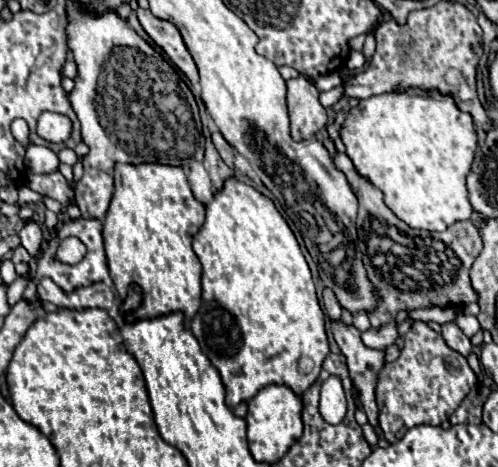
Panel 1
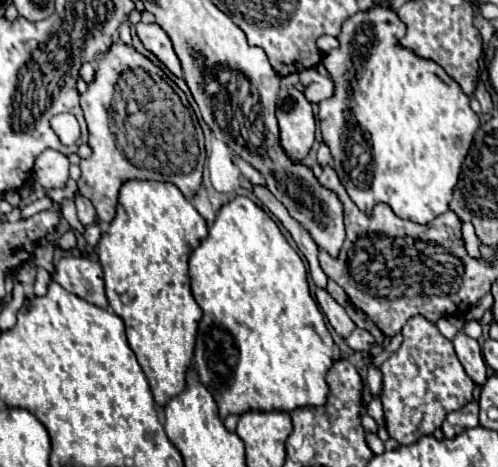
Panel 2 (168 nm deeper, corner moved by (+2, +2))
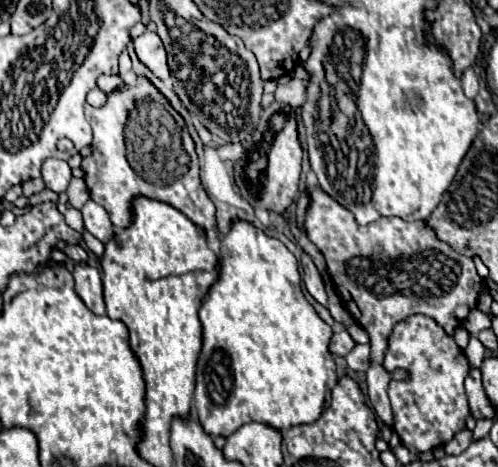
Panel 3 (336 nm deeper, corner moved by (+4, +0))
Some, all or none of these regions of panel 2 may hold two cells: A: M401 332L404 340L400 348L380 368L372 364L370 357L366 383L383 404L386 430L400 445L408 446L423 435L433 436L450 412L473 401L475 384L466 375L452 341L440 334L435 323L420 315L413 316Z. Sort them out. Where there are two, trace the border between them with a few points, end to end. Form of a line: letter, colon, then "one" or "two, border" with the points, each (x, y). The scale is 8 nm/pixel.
A: two, border (381, 367), (382, 391), (380, 397)

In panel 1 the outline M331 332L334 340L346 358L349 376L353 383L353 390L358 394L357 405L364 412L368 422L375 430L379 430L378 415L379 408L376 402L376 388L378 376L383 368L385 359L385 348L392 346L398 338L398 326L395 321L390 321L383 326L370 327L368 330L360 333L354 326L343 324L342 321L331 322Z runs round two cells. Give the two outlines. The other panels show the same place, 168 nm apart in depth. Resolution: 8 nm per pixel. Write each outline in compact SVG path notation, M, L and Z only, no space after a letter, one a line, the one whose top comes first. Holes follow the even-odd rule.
M342 321L331 322L331 324L331 332L334 335L334 340L340 348L341 354L346 358L346 365L348 367L350 379L353 383L353 390L358 394L357 405L366 412L368 422L373 428L379 430L379 408L376 402L376 388L378 376L385 363L385 350L377 350L365 346L364 342L361 340L361 333L354 326L346 326Z
M390 321L383 326L370 327L361 333L361 340L368 348L385 350L392 346L398 338L398 326L395 321Z

